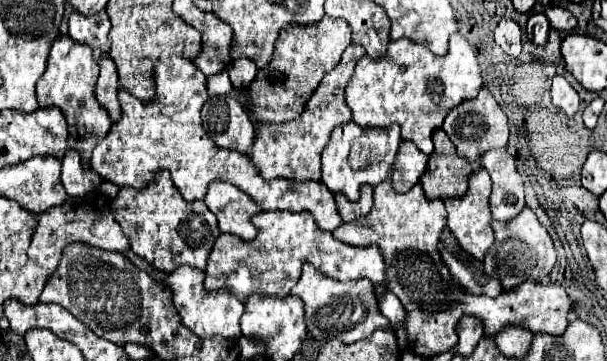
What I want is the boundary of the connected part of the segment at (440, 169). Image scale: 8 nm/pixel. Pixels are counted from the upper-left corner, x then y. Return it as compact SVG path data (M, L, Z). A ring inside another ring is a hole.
M443 130L433 132L433 142L435 150L421 176L423 192L429 200L461 198L467 192L467 180L473 174L473 168L467 160L457 156L455 146Z

